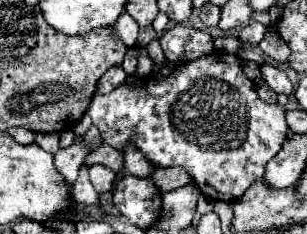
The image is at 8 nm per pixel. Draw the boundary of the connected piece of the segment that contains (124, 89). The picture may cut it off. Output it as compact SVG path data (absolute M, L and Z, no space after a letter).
M223 52L177 64L175 70L165 78L153 72L141 84L125 82L109 94L95 94L87 114L99 128L105 144L111 144L121 152L133 144L151 164L161 168L185 166L187 174L207 198L225 202L241 198L255 180L263 178L265 164L281 150L281 144L287 136L285 108L279 102L267 104L259 100L257 92L253 90L253 82L241 68L241 58Z

